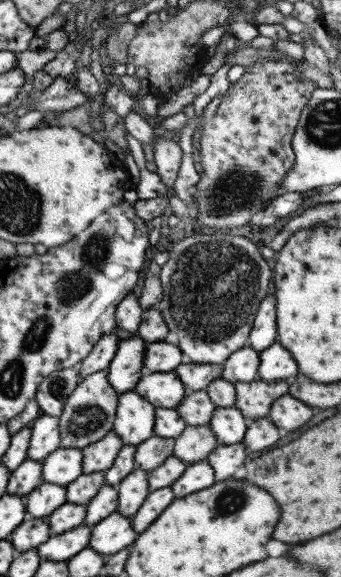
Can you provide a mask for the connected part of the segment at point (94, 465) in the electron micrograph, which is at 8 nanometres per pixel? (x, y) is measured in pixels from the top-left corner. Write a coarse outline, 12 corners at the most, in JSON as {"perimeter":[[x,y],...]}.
{"perimeter":[[110,431],[81,450],[83,474],[106,471],[123,443]]}

